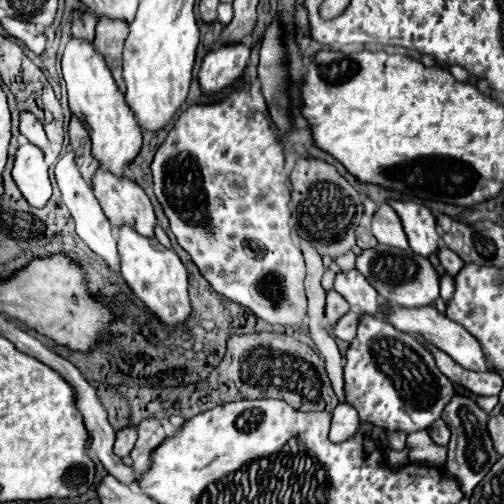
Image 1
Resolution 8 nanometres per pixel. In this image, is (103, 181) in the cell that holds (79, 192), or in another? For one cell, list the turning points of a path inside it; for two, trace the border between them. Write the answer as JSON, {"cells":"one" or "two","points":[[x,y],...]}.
{"cells":"two","points":[[92,186],[109,225],[115,231]]}

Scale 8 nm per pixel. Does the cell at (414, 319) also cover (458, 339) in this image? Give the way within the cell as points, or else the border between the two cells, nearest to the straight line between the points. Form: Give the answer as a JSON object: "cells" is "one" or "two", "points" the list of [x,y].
{"cells":"one","points":[[434,329]]}

